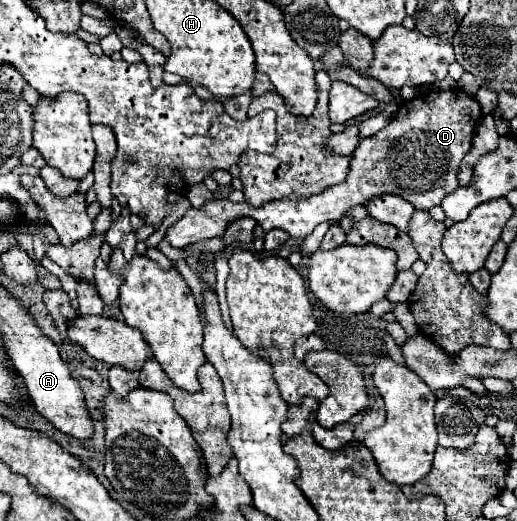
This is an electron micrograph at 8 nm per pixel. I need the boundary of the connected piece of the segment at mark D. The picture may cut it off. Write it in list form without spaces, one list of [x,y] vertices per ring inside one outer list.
[[[453,88],[453,90],[431,90],[425,94],[419,94],[417,98],[403,102],[397,116],[383,128],[379,130],[375,136],[361,140],[361,144],[357,146],[355,154],[351,156],[351,166],[349,166],[349,174],[341,184],[329,186],[325,192],[315,194],[311,198],[281,198],[275,200],[271,204],[263,204],[259,208],[253,208],[247,202],[241,204],[233,204],[229,200],[207,200],[199,210],[191,208],[185,212],[185,216],[175,222],[169,230],[167,230],[167,240],[171,242],[173,248],[185,248],[191,242],[199,242],[205,238],[217,238],[225,232],[225,228],[229,226],[227,222],[233,222],[237,218],[253,218],[257,224],[261,224],[261,228],[265,232],[273,230],[273,228],[281,228],[287,234],[291,234],[293,238],[305,238],[313,232],[313,228],[321,222],[327,220],[339,220],[349,208],[361,204],[363,200],[367,202],[369,198],[377,198],[381,194],[399,194],[401,198],[405,198],[407,202],[411,202],[415,208],[421,210],[431,210],[433,206],[439,206],[441,200],[455,192],[459,188],[457,182],[457,172],[461,166],[463,156],[469,152],[471,148],[471,138],[473,138],[473,130],[477,126],[477,122],[481,120],[481,106],[475,100],[475,96],[467,94],[461,88]]]

